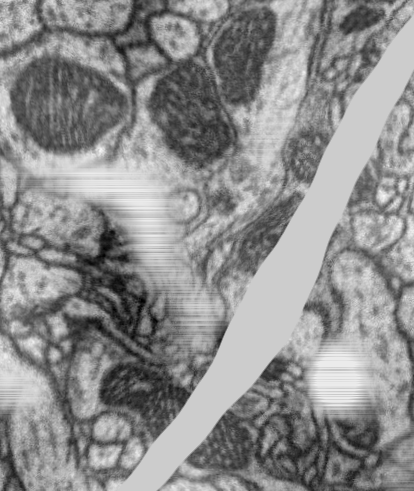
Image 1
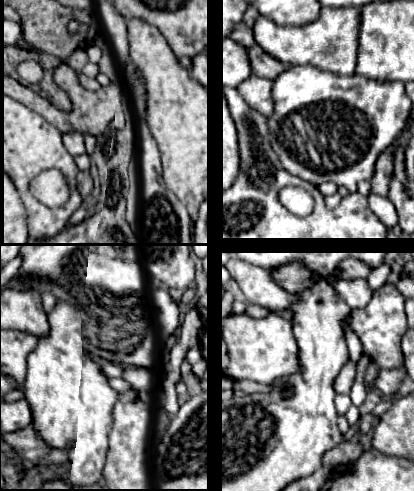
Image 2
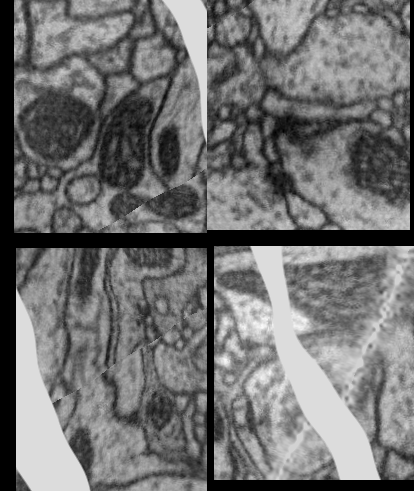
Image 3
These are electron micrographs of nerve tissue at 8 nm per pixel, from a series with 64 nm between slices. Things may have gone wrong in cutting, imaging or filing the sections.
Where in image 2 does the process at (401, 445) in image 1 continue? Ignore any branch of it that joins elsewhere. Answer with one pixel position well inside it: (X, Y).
(11, 415)

